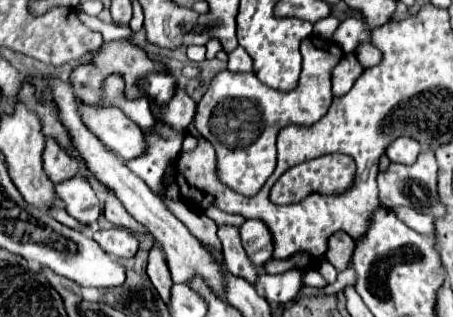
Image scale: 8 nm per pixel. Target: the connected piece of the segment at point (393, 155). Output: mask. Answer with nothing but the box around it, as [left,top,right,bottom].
[386,136,422,164]

